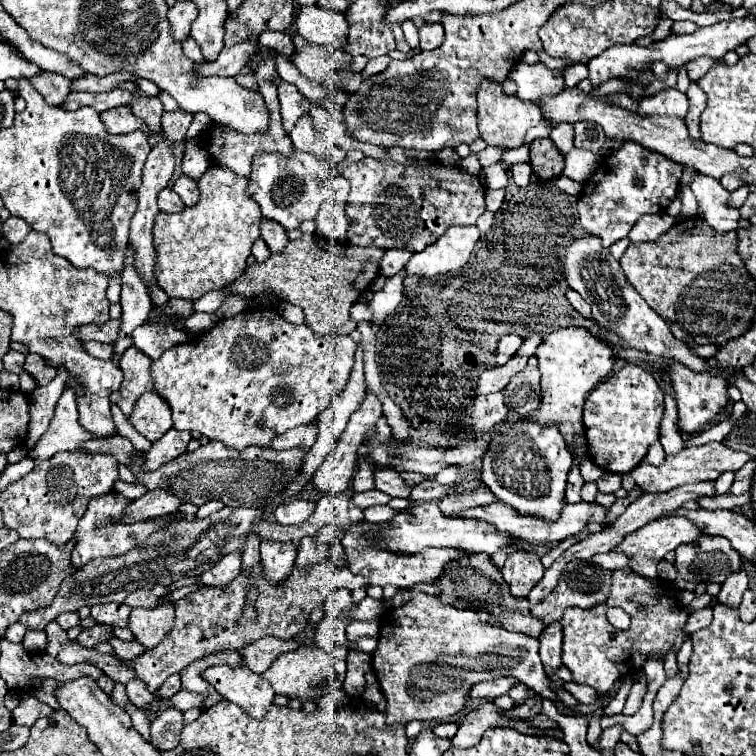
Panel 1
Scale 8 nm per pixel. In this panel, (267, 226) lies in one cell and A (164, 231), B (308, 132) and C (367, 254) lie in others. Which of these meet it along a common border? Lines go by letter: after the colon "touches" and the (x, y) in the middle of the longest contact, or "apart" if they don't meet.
A: touches (259, 228)
B: apart
C: touches (281, 250)

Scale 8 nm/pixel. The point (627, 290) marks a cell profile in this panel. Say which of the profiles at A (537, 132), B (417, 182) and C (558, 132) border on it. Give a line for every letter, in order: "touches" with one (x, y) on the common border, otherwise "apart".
A: apart
B: apart
C: apart

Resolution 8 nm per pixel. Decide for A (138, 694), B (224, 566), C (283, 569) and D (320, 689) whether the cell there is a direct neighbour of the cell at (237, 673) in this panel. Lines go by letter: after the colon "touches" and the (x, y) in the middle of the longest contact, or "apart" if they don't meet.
A: apart
B: apart
C: apart
D: touches (269, 683)

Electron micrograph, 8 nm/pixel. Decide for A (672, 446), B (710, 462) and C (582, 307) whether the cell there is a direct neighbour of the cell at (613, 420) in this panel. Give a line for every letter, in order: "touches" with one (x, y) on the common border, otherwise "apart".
A: touches (661, 417)
B: touches (636, 466)
C: apart

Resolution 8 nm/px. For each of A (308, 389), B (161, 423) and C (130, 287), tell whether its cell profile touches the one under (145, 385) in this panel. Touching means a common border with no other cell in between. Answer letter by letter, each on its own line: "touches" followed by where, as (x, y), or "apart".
A: touches (151, 375)
B: touches (137, 400)
C: touches (123, 353)

